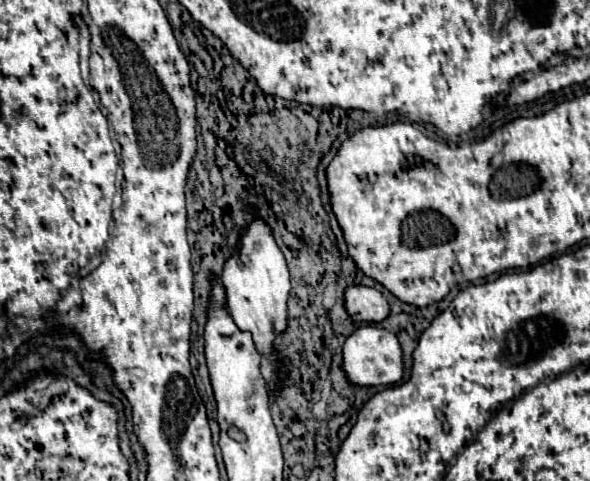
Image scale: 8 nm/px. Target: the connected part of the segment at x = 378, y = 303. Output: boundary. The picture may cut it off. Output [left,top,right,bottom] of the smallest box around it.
[345,285,391,323]

